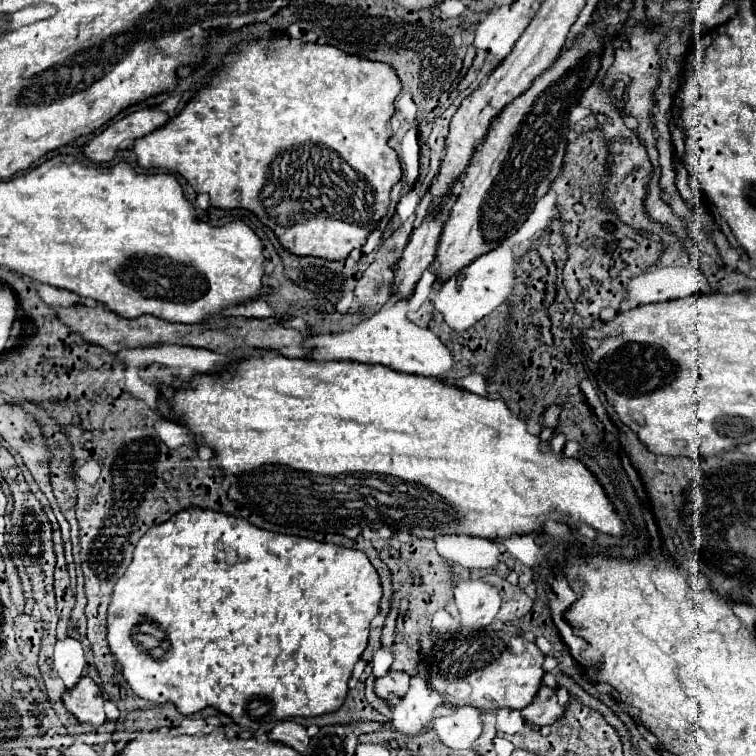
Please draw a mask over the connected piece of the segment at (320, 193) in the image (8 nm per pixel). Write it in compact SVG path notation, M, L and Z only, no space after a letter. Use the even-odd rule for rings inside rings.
M286 36L272 38L270 42L250 42L240 46L240 52L228 56L228 64L220 70L220 76L212 80L212 84L204 90L200 90L192 102L186 104L186 108L168 120L166 126L160 130L136 140L134 154L138 158L138 166L144 168L164 168L174 174L182 174L186 182L200 194L206 192L212 200L214 208L232 210L232 208L244 208L250 210L260 218L264 226L268 226L278 242L296 256L316 256L322 260L344 260L348 254L356 248L362 248L366 244L368 234L378 226L378 222L386 216L390 206L390 190L396 182L402 178L402 168L398 154L388 146L388 138L392 136L390 118L394 116L394 100L400 94L400 78L396 76L394 68L384 62L372 62L366 58L350 56L334 46L328 44L302 44L300 40L290 40Z

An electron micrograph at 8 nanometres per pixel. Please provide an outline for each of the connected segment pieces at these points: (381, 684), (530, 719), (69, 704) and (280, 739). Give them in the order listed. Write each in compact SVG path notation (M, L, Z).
M388 672L386 676L376 678L374 692L382 700L398 700L408 692L410 676L406 672Z
M542 686L538 690L538 694L534 696L534 702L522 710L522 718L530 726L540 728L540 726L554 724L562 716L562 712L564 712L564 708L558 704L556 690Z
M82 678L76 688L64 694L64 706L76 716L78 722L102 726L106 722L104 696L92 678Z
M286 720L286 722L278 722L274 726L274 730L268 734L270 742L276 742L276 744L286 744L290 748L294 748L296 752L304 754L306 752L306 746L308 746L308 734L306 734L306 728L292 722L292 720Z

